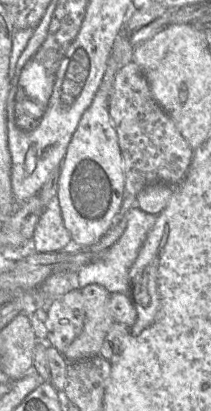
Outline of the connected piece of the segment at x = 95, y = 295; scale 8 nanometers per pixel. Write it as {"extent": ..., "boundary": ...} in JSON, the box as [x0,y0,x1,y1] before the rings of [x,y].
{"extent":[64,284,114,362],"boundary":[[[90,284],[81,289],[85,303],[85,320],[81,334],[64,352],[68,362],[97,356],[105,337],[114,323],[109,309],[110,293],[99,284]]]}

